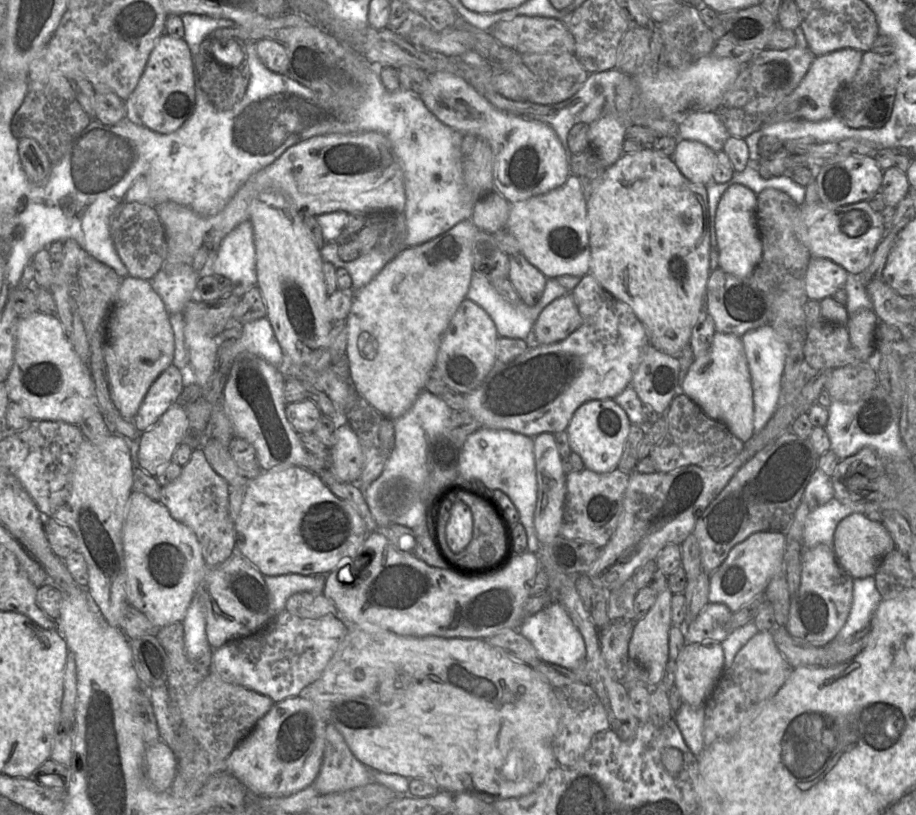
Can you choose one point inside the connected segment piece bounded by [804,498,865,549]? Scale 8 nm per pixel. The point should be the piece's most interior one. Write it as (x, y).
(821, 523)

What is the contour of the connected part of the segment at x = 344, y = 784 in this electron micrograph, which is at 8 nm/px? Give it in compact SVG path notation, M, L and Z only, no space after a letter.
M327 723L322 765L313 783L319 795L347 791L372 782L376 782L372 770L354 756L336 726Z

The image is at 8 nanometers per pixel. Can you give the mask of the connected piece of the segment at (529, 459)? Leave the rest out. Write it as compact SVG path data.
M480 428L465 440L459 459L458 477L453 481L478 480L490 491L506 493L520 515L520 523L527 534L527 550L536 553L541 546L534 526L534 511L537 502L533 439L510 430Z

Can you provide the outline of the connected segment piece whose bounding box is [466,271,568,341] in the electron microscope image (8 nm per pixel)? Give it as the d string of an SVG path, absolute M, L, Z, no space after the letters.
M473 271L466 297L485 310L493 320L500 337L532 341L532 328L541 311L553 300L567 293L568 291L558 283L556 278L550 278L546 281L540 300L534 306L528 306L523 301L517 305L513 305L502 297L483 275Z

